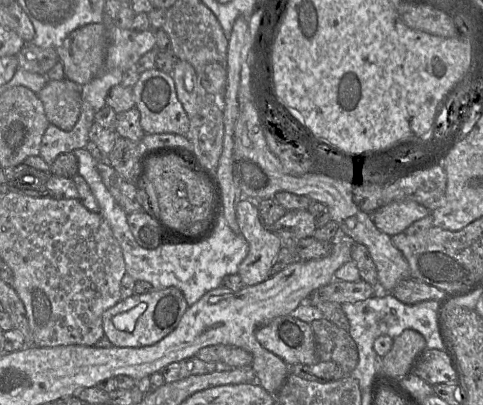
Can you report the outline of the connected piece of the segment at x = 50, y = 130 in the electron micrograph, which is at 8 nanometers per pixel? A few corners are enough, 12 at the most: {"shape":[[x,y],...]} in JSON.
{"shape":[[82,101],[71,130],[49,123],[38,156],[51,165],[60,154],[85,148],[96,112]]}

